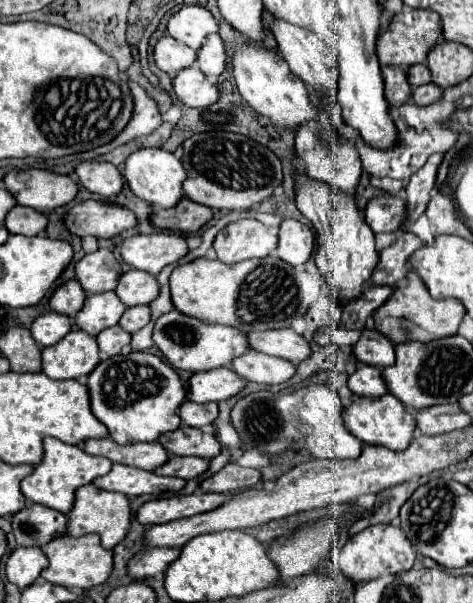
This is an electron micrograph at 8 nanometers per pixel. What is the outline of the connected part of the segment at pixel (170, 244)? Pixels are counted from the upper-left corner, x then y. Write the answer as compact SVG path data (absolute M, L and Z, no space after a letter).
M154 232L154 234L134 234L122 244L122 258L126 264L150 274L160 274L160 270L172 262L178 262L188 254L188 244L184 236L174 232Z

